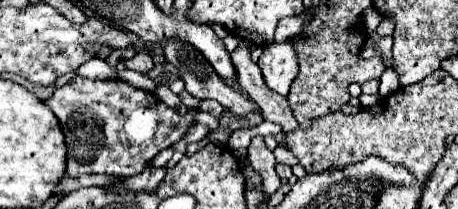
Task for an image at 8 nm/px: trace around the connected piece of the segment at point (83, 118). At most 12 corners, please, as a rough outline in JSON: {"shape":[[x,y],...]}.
{"shape":[[80,76],[46,104],[66,176],[140,174],[200,108],[180,114],[122,80]]}

